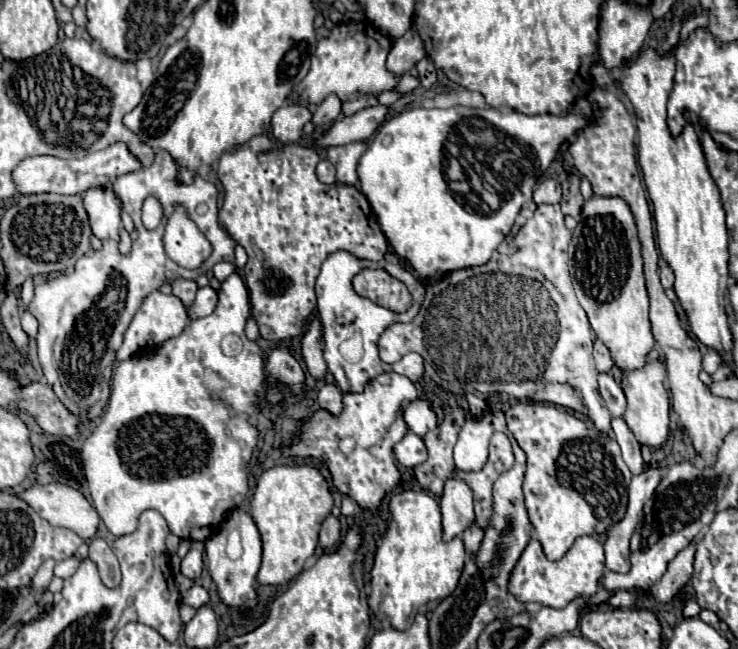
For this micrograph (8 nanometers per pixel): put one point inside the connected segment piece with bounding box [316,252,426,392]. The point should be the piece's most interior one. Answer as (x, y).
(350, 322)

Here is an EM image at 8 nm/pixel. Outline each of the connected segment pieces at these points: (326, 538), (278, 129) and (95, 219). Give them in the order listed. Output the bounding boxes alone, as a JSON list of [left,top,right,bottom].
[[318,516,340,550],[272,106,312,144],[82,188,120,240]]

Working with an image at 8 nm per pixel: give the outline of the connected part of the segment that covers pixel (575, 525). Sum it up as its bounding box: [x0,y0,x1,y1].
[506,402,632,560]

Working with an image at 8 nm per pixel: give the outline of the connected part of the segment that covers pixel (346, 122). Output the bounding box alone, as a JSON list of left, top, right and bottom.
[314,106,388,146]

